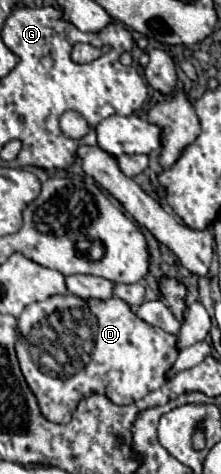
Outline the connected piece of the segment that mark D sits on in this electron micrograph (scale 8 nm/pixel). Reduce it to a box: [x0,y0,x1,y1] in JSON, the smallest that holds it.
[16,294,178,424]

